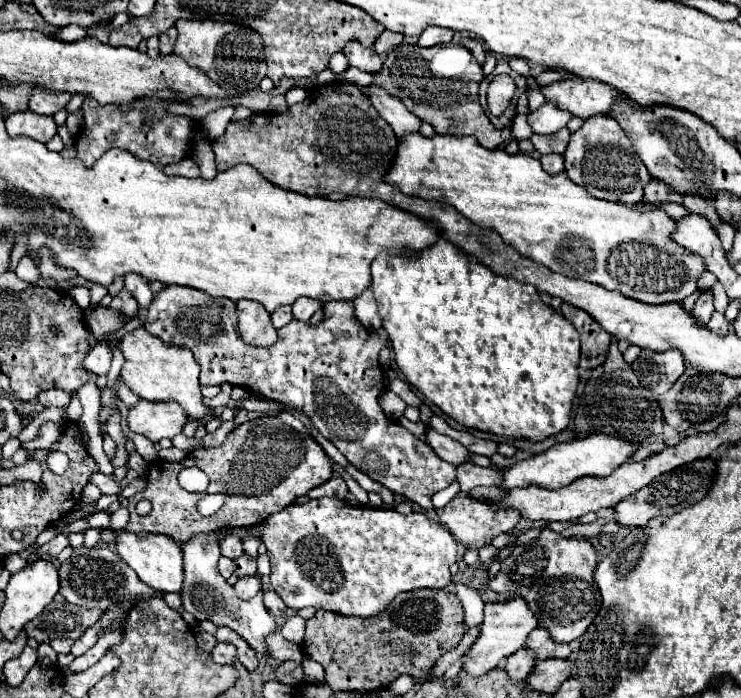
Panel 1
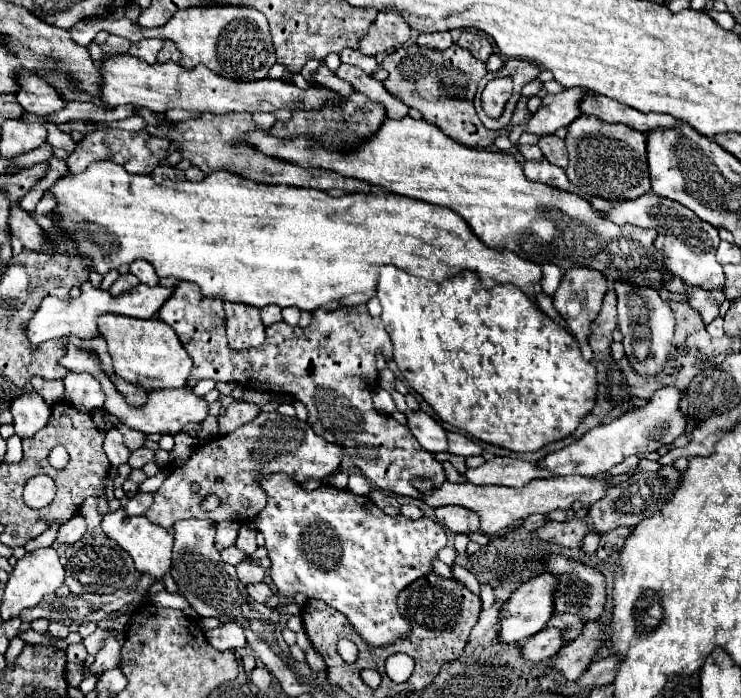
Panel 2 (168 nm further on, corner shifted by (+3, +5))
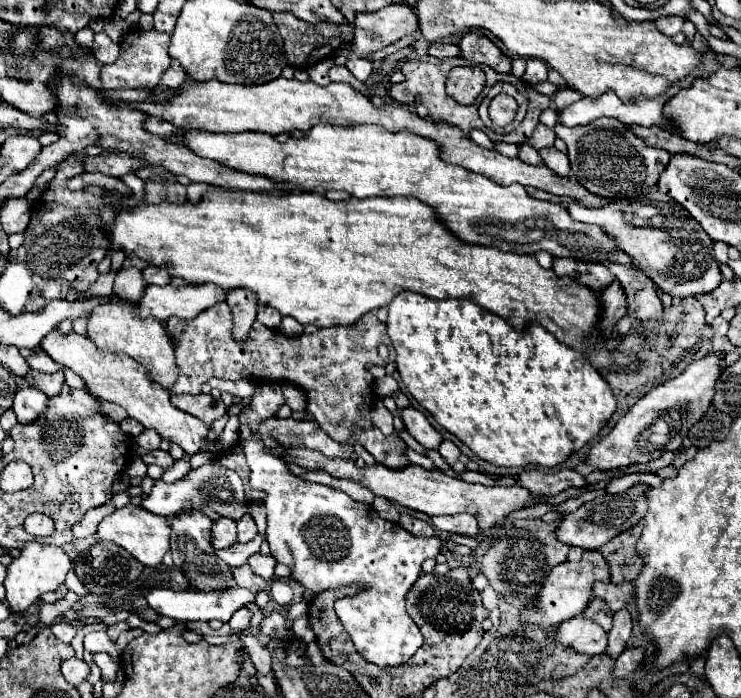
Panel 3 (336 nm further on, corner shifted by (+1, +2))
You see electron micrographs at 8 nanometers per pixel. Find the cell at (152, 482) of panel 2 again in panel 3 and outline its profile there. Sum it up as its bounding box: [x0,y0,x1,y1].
[161,459,191,483]

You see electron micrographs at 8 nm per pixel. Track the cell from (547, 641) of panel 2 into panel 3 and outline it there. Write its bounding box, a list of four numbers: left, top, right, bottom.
[557,619,607,655]

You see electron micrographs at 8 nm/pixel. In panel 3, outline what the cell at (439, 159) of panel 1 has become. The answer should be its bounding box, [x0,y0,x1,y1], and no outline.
[171,125,619,263]

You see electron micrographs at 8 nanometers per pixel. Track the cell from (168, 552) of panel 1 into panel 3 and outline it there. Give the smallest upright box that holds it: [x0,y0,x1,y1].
[97,505,171,567]

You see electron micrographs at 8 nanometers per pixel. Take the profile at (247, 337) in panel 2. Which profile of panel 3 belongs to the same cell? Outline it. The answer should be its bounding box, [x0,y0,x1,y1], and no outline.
[225,289,257,343]

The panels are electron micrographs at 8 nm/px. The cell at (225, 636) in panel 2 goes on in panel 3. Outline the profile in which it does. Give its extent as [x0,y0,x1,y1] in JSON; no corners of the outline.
[229,607,251,633]

